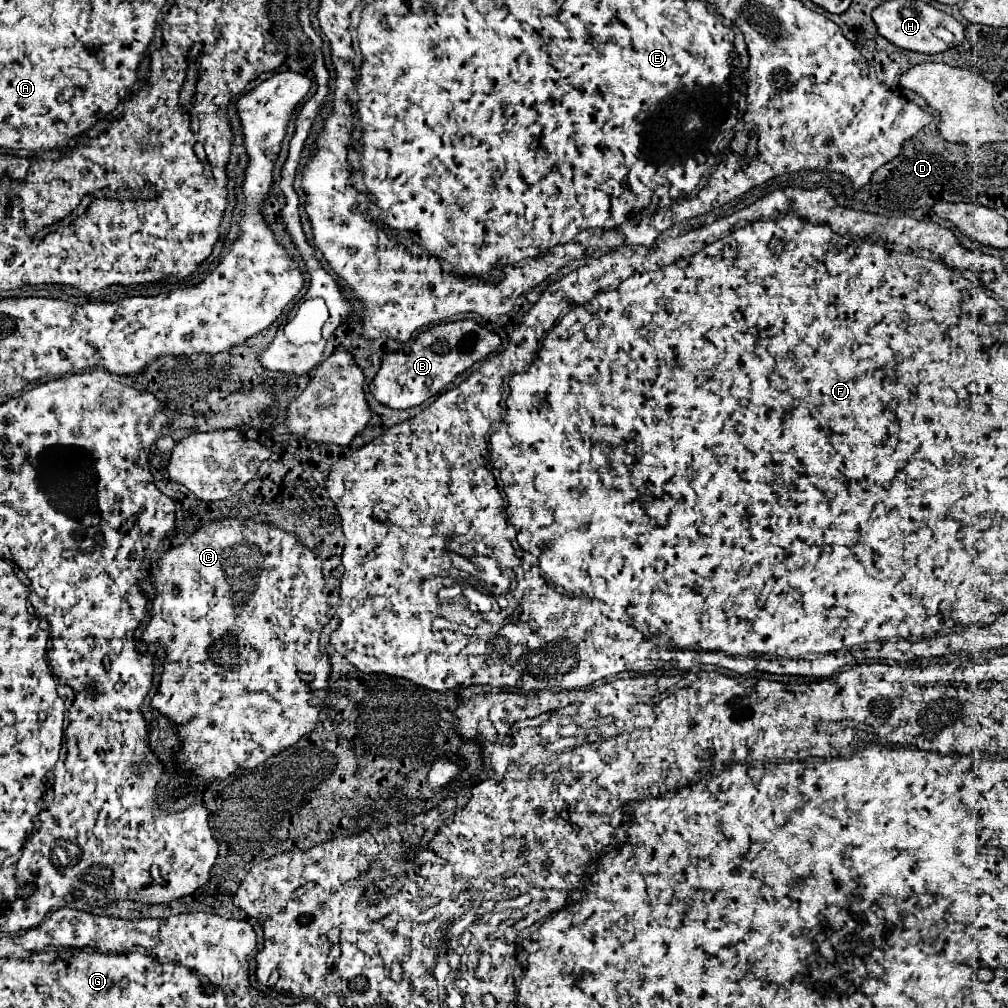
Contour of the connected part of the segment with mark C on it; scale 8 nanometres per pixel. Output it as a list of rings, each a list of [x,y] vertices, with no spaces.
[[[250,520],[210,522],[200,530],[196,530],[196,534],[190,536],[182,546],[170,548],[156,564],[152,564],[152,582],[156,584],[156,598],[152,600],[152,618],[146,626],[146,632],[142,634],[142,640],[144,642],[160,640],[166,646],[164,672],[162,672],[160,688],[152,698],[152,706],[178,724],[178,732],[182,740],[182,750],[176,754],[178,766],[190,770],[196,776],[194,782],[182,786],[182,792],[190,792],[204,782],[226,778],[234,774],[238,768],[256,768],[262,762],[266,762],[270,756],[278,754],[280,750],[294,746],[304,734],[314,730],[320,710],[314,710],[314,704],[310,702],[312,698],[310,692],[327,689],[330,662],[328,662],[328,654],[322,654],[318,650],[318,636],[330,618],[328,618],[328,602],[322,594],[324,588],[322,562],[314,556],[312,550],[302,546],[296,536],[286,534],[284,530],[270,524],[258,524]]]

